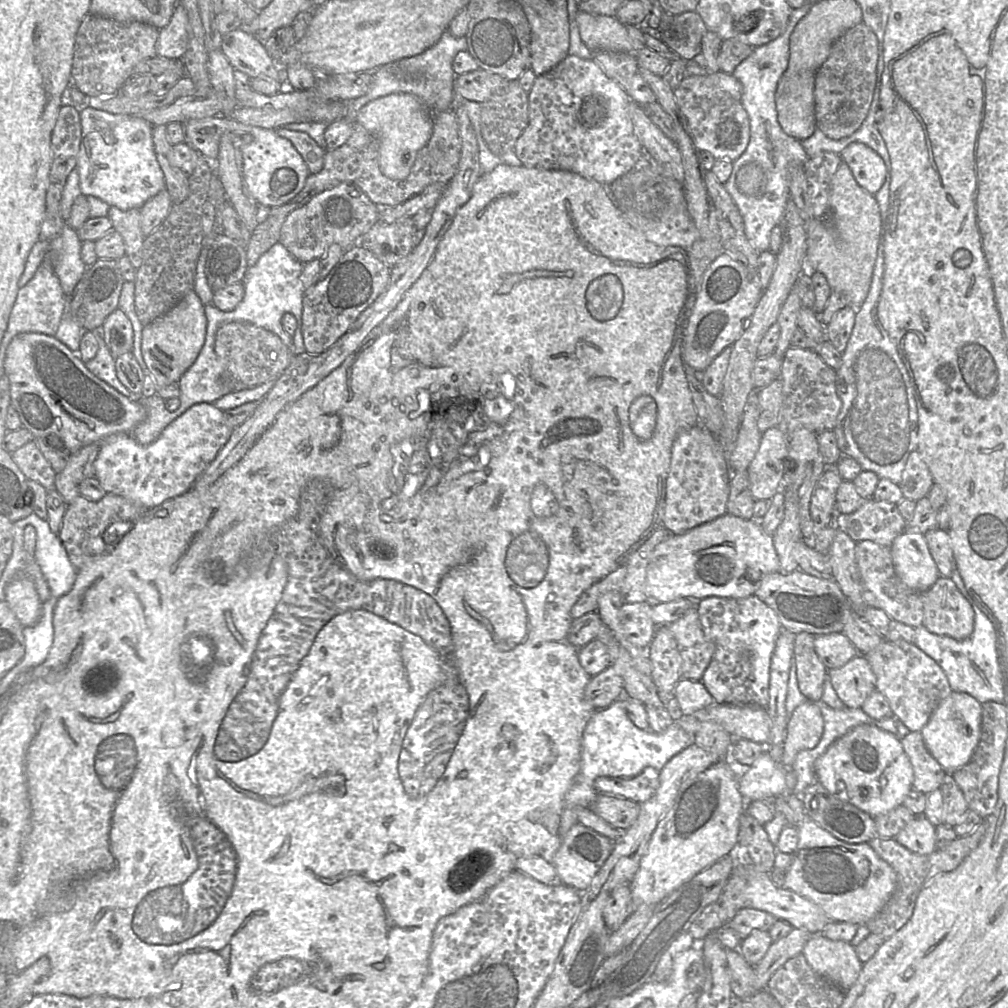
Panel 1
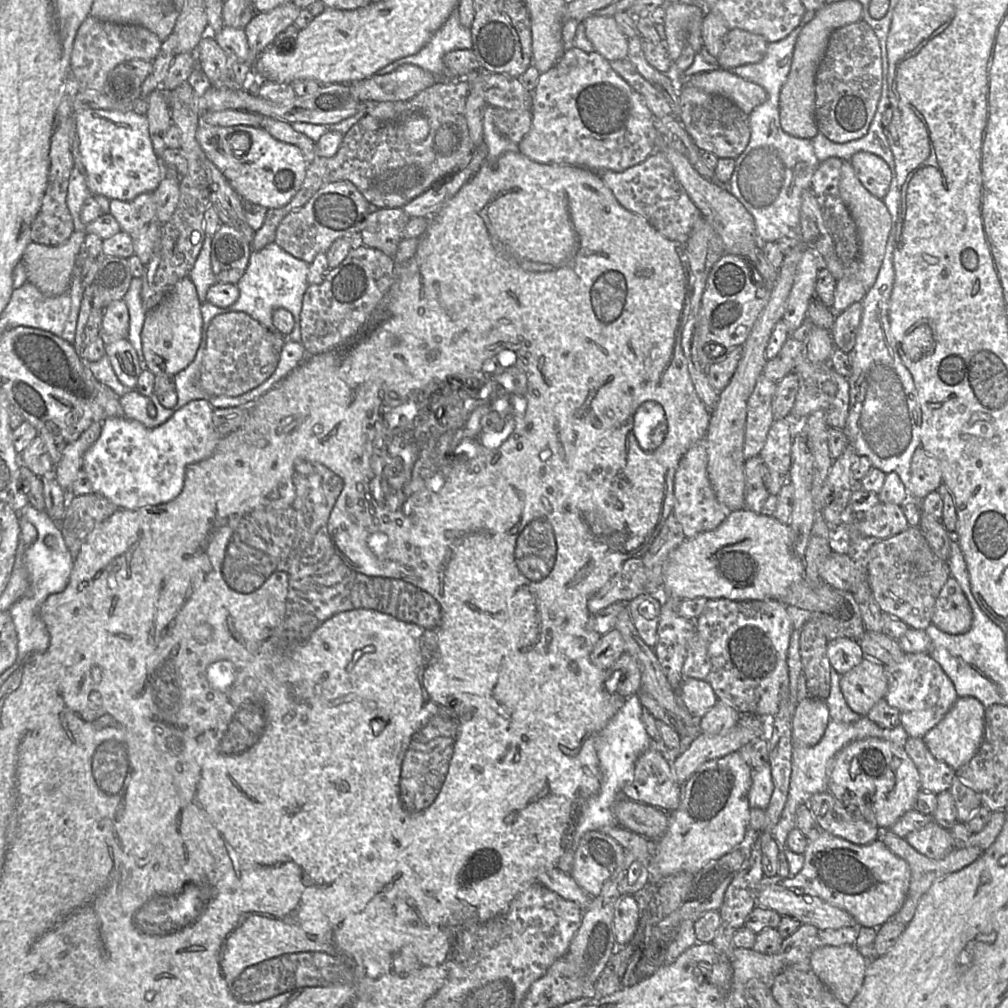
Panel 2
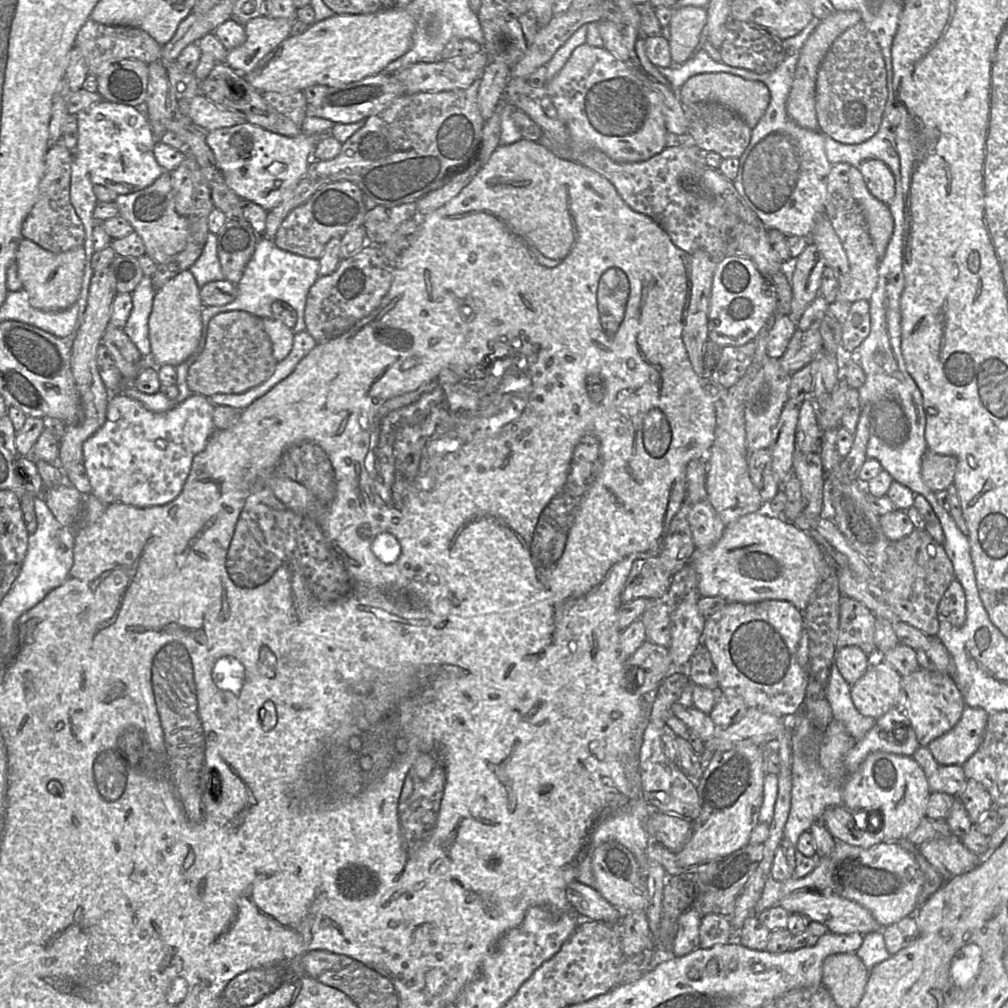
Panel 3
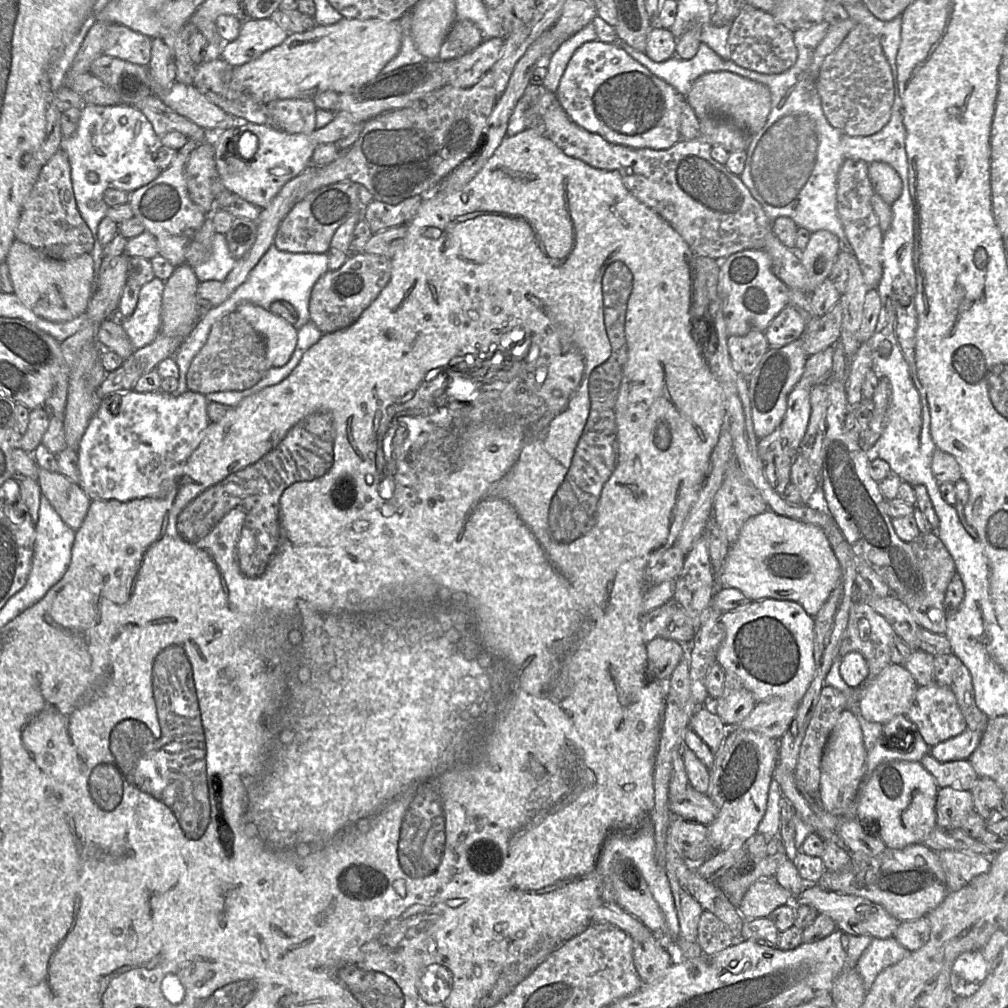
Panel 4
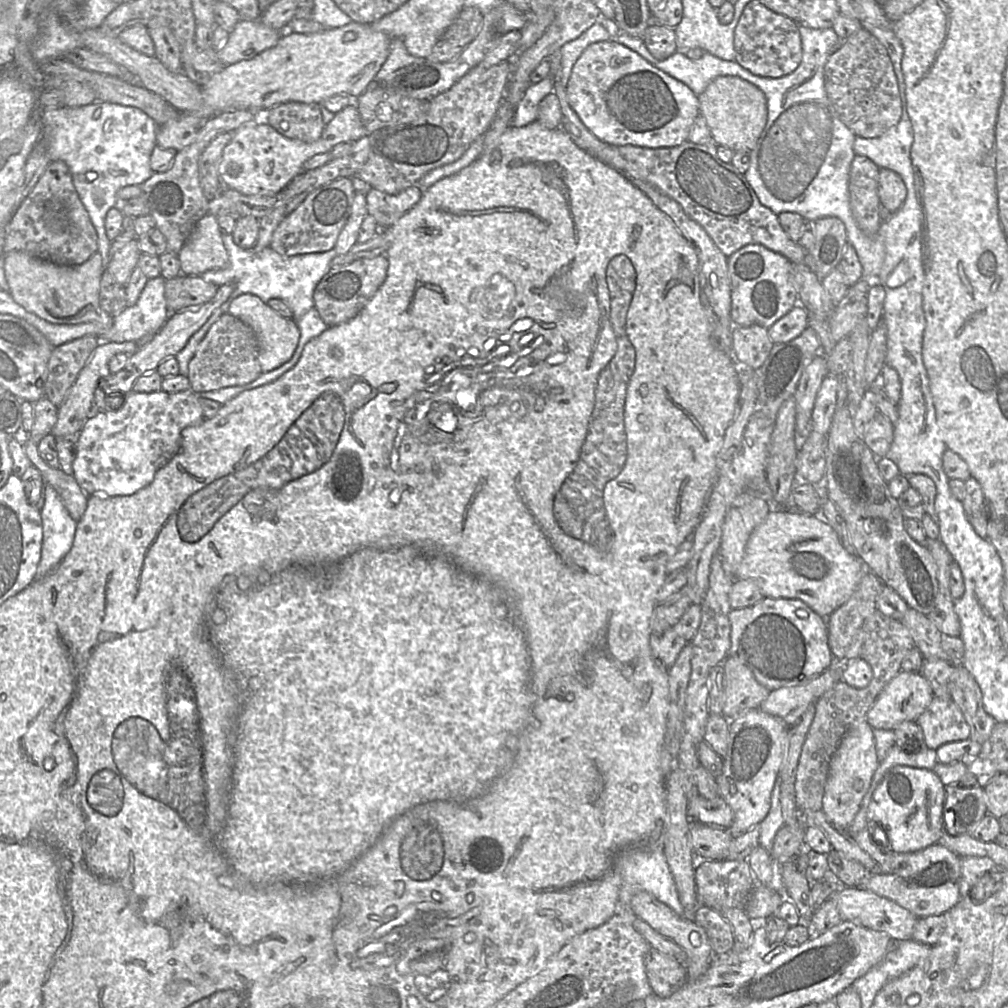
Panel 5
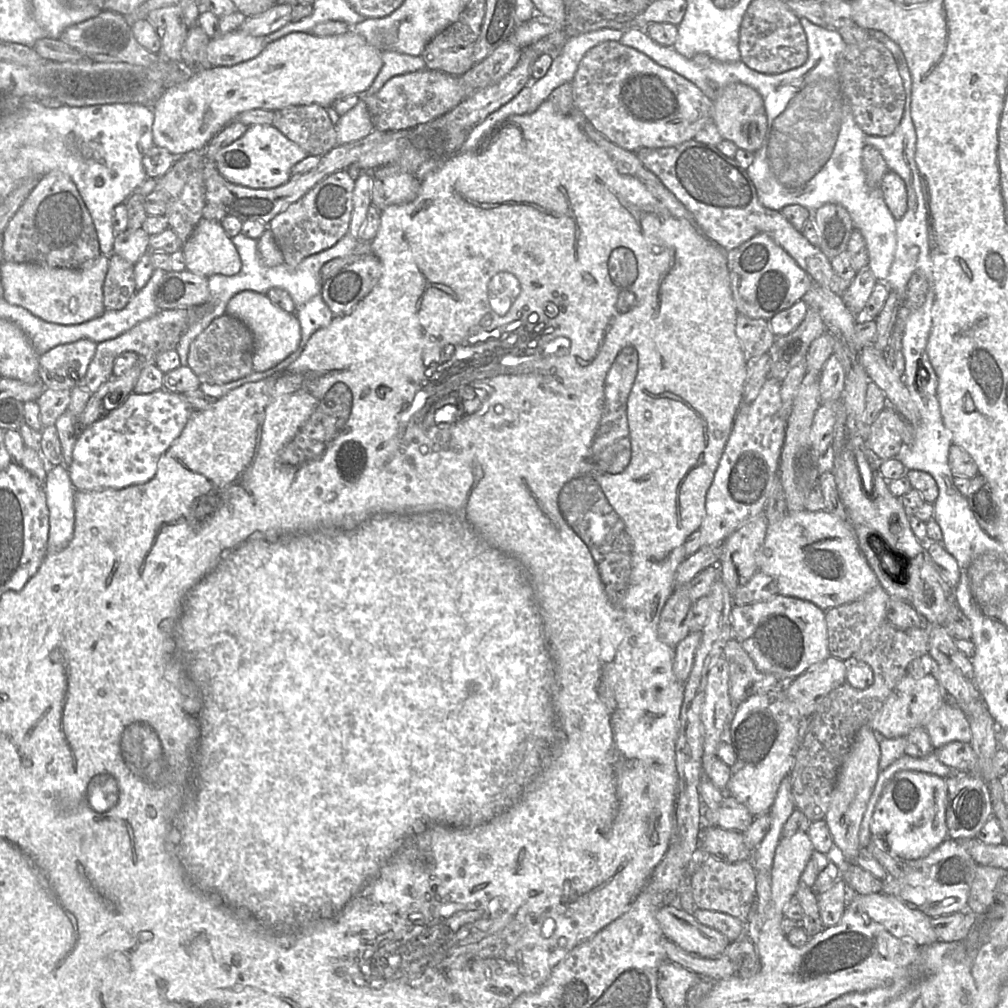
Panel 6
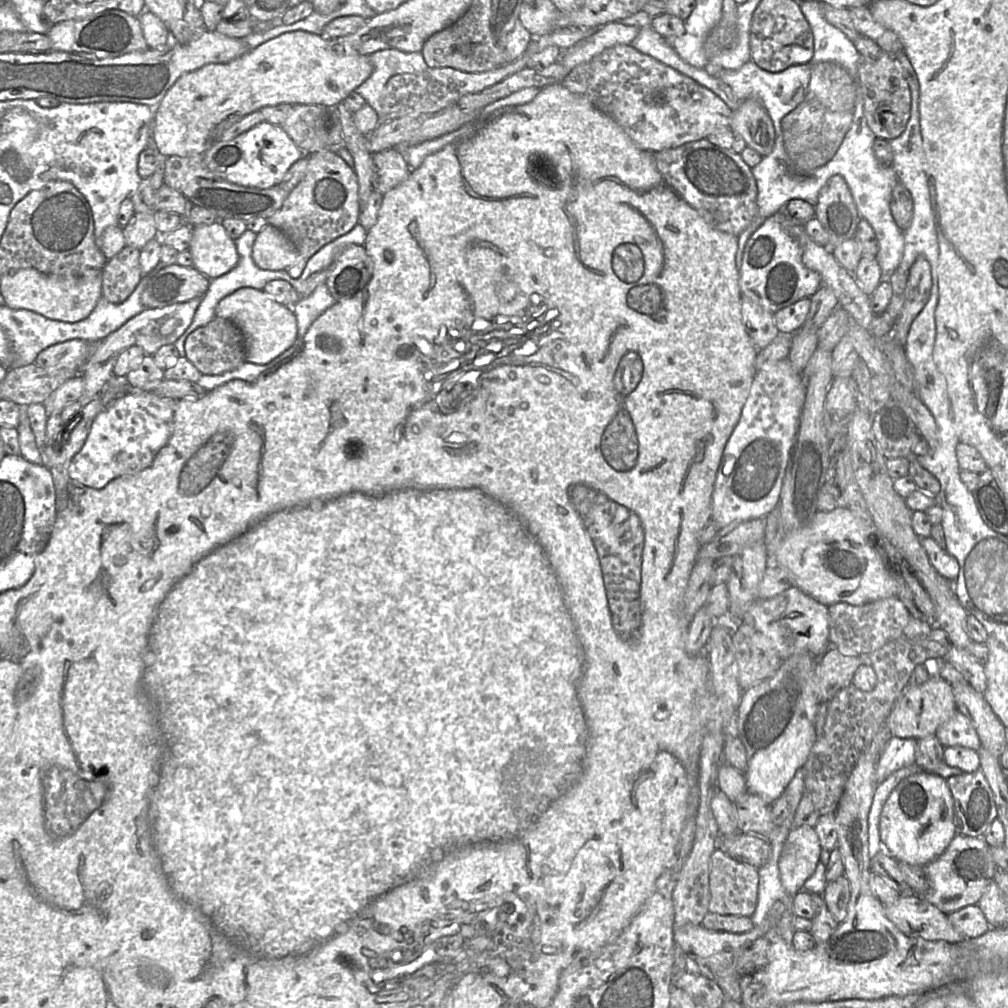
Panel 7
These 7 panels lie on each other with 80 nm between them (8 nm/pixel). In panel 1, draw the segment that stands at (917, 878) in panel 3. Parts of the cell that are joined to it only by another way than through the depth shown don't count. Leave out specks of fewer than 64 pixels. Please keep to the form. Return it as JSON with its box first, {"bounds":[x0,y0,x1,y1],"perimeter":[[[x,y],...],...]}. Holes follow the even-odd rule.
{"bounds":[784,814,896,925],"perimeter":[[[806,814],[798,825],[798,843],[792,864],[785,871],[784,888],[817,904],[831,921],[866,925],[888,902],[896,888],[896,874],[868,843],[841,841],[822,829]]]}

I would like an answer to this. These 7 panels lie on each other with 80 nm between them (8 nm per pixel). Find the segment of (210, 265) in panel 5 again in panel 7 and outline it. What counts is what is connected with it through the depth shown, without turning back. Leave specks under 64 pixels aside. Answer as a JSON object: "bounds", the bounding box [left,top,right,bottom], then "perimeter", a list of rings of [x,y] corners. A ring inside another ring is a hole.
{"bounds":[188,221,239,280],"perimeter":[[[220,221],[193,227],[188,251],[192,255],[193,267],[210,280],[232,270],[239,260],[235,241],[230,238]]]}

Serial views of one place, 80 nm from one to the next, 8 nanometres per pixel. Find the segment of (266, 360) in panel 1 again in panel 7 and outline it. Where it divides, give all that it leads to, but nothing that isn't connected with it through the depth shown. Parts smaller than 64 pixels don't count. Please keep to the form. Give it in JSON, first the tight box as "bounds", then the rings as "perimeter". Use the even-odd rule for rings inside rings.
{"bounds":[184,317,246,374],"perimeter":[[[214,317],[210,323],[193,331],[184,347],[186,358],[201,374],[222,374],[238,368],[246,361],[246,344],[241,329],[231,320],[220,317]]]}

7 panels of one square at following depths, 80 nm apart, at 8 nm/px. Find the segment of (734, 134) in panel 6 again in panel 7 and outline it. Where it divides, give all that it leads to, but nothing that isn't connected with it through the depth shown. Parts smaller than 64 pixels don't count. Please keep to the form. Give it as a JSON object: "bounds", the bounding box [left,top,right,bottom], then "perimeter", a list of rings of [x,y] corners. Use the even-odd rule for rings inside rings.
{"bounds":[729,99,774,156],"perimeter":[[[756,99],[745,100],[733,111],[729,128],[762,156],[768,155],[774,147],[773,122],[765,107]]]}

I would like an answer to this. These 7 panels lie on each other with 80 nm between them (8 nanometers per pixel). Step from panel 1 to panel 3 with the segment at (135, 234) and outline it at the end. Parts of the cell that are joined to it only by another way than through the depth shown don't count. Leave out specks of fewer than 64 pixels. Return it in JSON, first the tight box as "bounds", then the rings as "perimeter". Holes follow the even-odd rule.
{"bounds":[114,170,189,263],"perimeter":[[[164,170],[151,185],[133,193],[118,195],[114,201],[117,203],[119,215],[125,218],[142,238],[146,255],[156,263],[167,262],[185,248],[189,237],[189,224],[187,217],[180,215],[175,209],[171,172]]]}

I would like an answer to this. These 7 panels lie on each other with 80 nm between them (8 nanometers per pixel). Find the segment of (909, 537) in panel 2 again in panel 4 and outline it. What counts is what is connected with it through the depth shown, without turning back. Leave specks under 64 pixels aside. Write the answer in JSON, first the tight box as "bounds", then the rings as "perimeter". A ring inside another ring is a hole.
{"bounds":[899,532,956,634],"perimeter":[[[935,532],[920,533],[909,542],[917,559],[922,578],[922,589],[912,598],[899,598],[910,610],[918,625],[936,634],[946,631],[947,613],[944,609],[944,597],[947,587],[956,573],[954,560]]]}

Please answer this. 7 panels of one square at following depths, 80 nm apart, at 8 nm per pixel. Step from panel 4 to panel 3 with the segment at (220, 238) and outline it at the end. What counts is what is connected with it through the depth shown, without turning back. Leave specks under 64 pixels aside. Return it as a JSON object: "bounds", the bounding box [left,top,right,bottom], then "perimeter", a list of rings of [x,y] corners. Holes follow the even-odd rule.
{"bounds":[189,232,224,288],"perimeter":[[[209,232],[201,255],[189,269],[201,288],[211,281],[224,280],[217,253],[217,235]]]}

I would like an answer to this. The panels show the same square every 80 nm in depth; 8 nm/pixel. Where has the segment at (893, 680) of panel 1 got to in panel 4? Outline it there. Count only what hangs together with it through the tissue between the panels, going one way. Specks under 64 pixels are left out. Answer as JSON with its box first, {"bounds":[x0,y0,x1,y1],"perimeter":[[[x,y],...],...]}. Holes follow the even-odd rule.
{"bounds":[905,683,967,748],"perimeter":[[[938,683],[919,686],[905,716],[917,726],[930,748],[967,729],[954,693]]]}

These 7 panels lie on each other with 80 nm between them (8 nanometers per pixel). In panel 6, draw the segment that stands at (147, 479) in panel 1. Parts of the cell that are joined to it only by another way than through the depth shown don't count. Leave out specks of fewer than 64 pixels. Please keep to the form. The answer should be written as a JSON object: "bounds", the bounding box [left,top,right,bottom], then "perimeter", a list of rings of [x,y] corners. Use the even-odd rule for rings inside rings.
{"bounds":[67,389,192,490],"perimeter":[[[161,389],[151,393],[132,392],[116,409],[90,426],[80,428],[67,470],[76,490],[122,489],[149,481],[162,455],[179,437],[192,406],[182,393]]]}

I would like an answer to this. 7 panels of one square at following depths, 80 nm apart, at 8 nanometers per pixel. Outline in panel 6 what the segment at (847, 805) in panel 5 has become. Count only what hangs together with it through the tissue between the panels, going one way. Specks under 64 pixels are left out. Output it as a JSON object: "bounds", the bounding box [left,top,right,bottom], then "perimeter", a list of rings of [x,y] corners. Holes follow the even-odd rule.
{"bounds":[823,725,880,862],"perimeter":[[[865,725],[857,732],[854,743],[839,769],[829,809],[823,818],[831,832],[835,846],[847,862],[855,862],[861,850],[860,825],[878,779],[879,760],[880,742],[871,726]]]}

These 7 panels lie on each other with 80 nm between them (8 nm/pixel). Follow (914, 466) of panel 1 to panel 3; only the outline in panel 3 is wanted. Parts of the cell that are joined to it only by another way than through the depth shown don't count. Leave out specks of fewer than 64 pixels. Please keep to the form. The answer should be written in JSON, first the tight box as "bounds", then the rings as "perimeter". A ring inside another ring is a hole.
{"bounds":[921,451,957,492],"perimeter":[[[927,451],[922,456],[921,475],[933,492],[947,489],[954,482],[957,460],[953,456]]]}

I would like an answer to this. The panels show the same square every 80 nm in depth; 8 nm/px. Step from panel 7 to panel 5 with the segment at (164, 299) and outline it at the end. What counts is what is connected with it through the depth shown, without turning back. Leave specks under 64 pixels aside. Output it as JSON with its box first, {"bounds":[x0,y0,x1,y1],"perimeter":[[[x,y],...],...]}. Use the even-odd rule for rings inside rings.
{"bounds":[165,274,218,313],"perimeter":[[[180,274],[165,281],[165,300],[170,313],[182,311],[188,307],[205,304],[216,294],[218,286],[211,282],[206,282],[200,275]]]}

